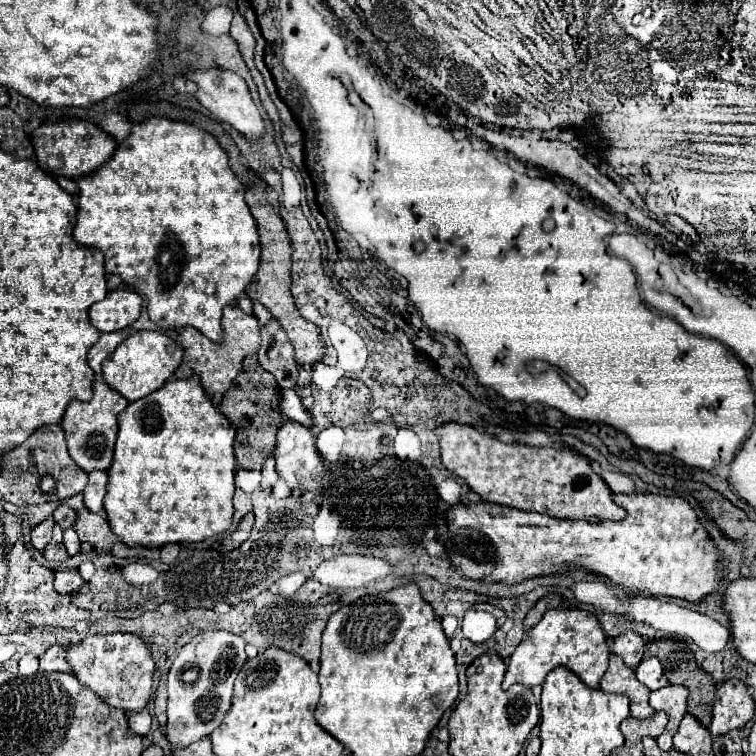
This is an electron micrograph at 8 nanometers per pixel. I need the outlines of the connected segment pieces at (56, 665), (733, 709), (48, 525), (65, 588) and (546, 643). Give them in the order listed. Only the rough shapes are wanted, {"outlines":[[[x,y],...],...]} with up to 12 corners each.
{"outlines":[[[60,645],[40,655],[40,671],[70,671],[66,649]],[[740,679],[720,683],[710,733],[742,729],[754,701]],[[48,517],[32,529],[34,549],[42,551],[52,539],[54,519]],[[60,569],[54,589],[72,595],[82,587],[76,569]],[[550,609],[510,655],[502,687],[564,665],[594,689],[608,639],[596,613]]]}

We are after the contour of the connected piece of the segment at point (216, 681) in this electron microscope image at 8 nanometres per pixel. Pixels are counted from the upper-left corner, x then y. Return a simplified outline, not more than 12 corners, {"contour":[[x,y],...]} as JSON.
{"contour":[[202,631],[168,675],[172,745],[208,737],[230,709],[246,641]]}

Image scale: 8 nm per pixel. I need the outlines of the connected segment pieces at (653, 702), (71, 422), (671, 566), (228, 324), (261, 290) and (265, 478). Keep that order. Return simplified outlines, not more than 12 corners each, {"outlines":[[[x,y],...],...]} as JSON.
{"outlines":[[[666,685],[650,693],[650,707],[670,717],[656,739],[668,751],[682,717],[688,691],[682,685]],[[104,379],[70,401],[60,427],[86,473],[112,463],[128,401]],[[614,495],[624,521],[448,509],[468,579],[584,567],[698,603],[728,567],[682,497]],[[238,305],[224,309],[226,337],[214,343],[182,329],[178,379],[198,377],[224,395],[258,353],[260,323]],[[264,183],[246,191],[262,261],[246,289],[288,333],[298,365],[324,357],[314,323],[296,309],[292,245]],[[266,459],[262,467],[262,489],[272,489],[278,481],[274,459]]]}

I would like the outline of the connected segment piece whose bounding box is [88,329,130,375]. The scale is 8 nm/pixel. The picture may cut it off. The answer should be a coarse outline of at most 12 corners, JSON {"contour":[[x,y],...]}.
{"contour":[[130,329],[102,333],[88,351],[96,375],[102,361],[130,335]]}

